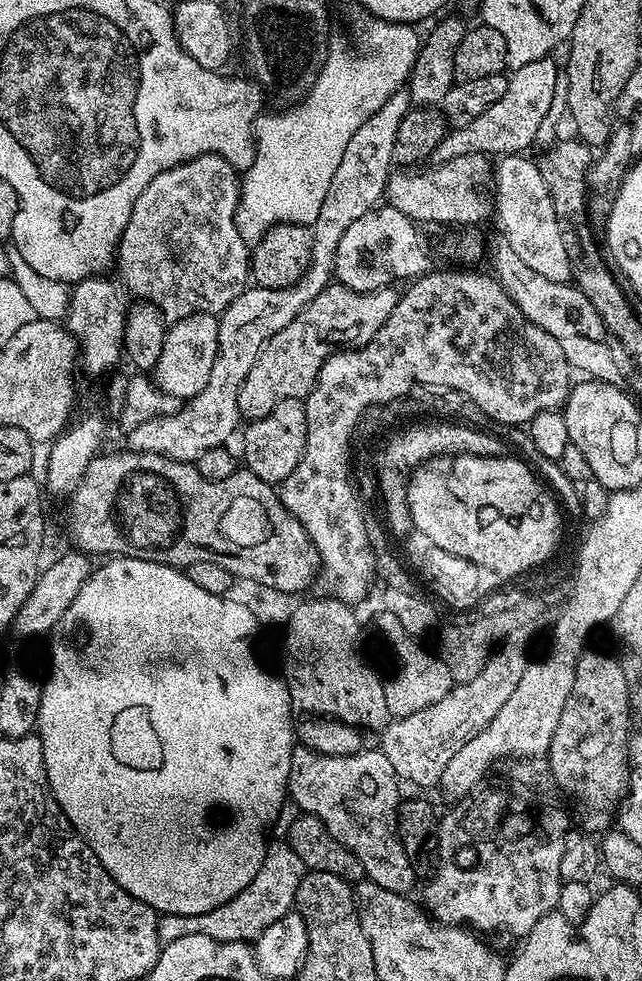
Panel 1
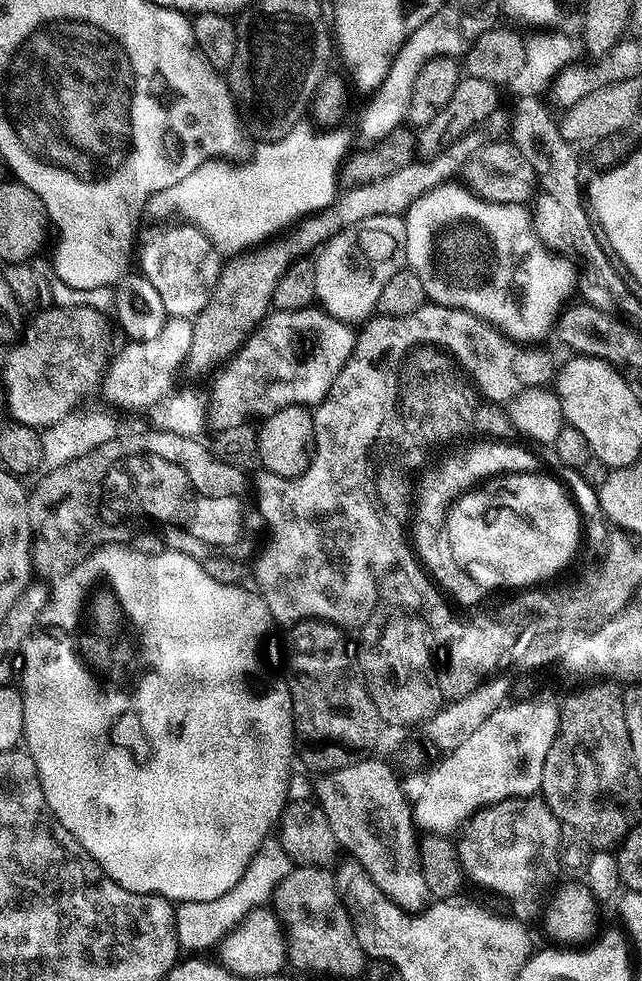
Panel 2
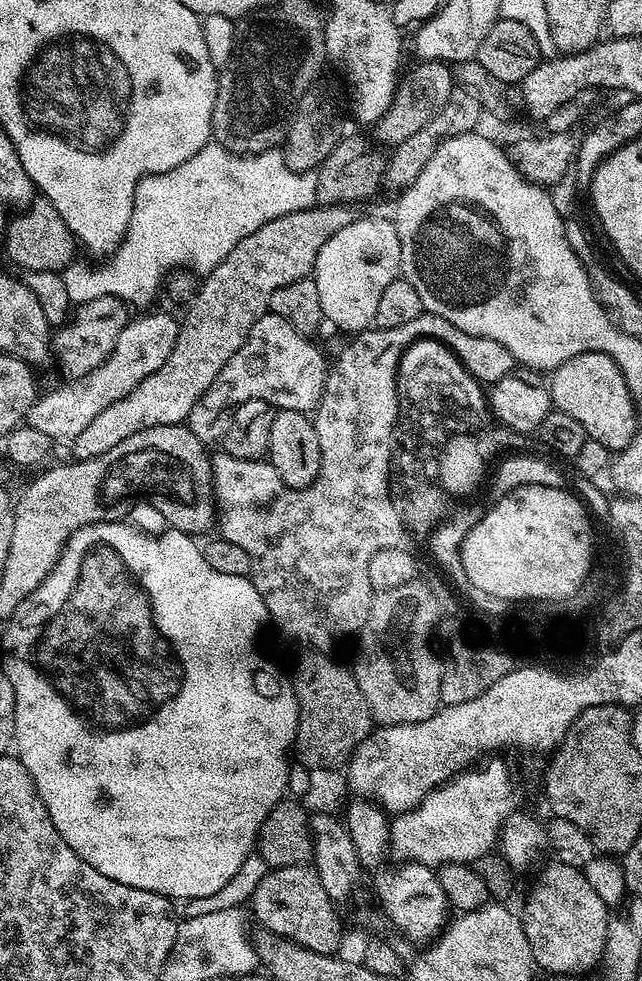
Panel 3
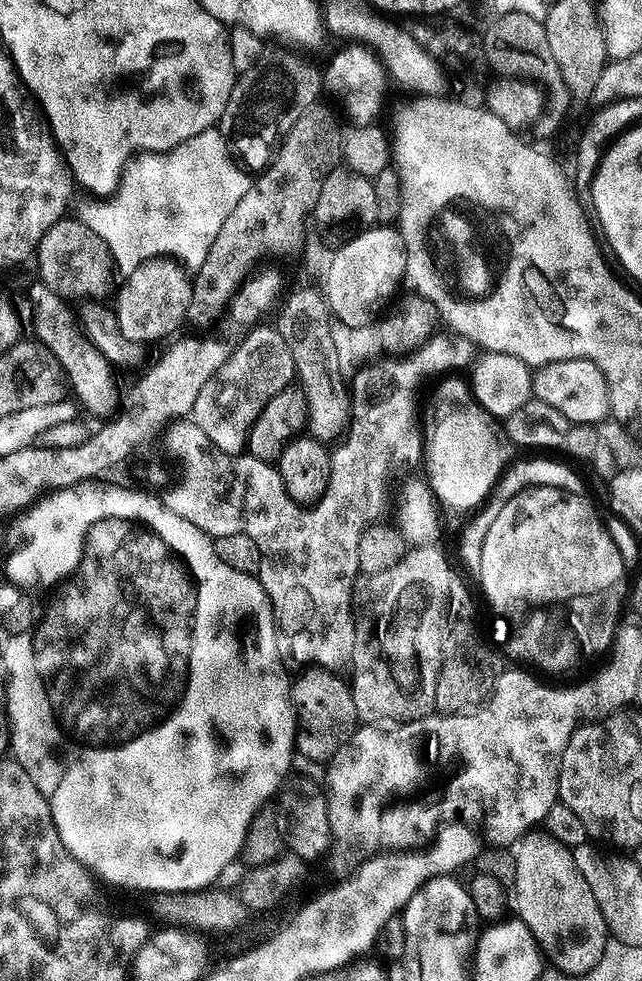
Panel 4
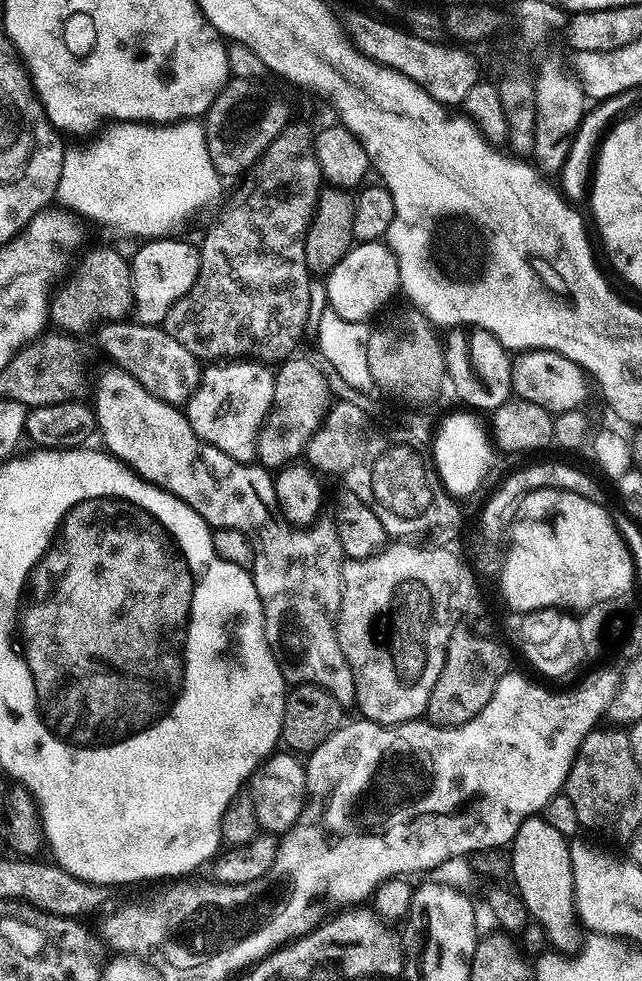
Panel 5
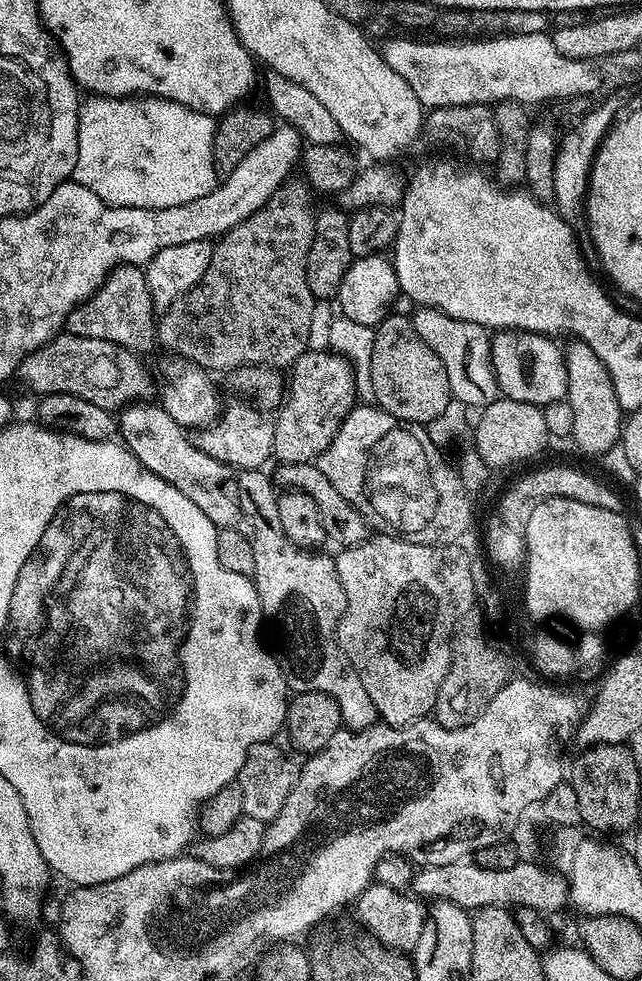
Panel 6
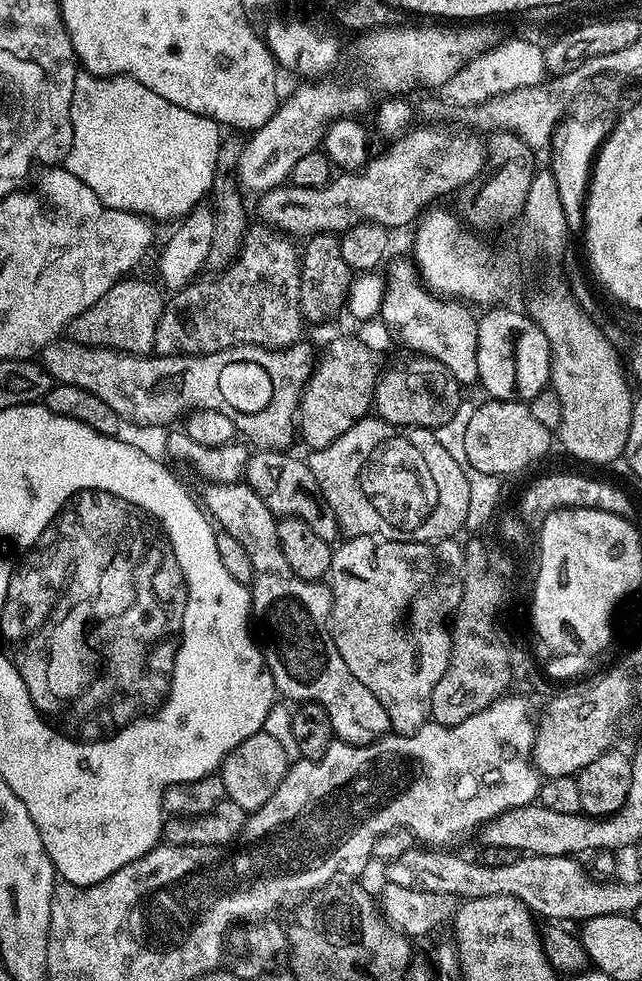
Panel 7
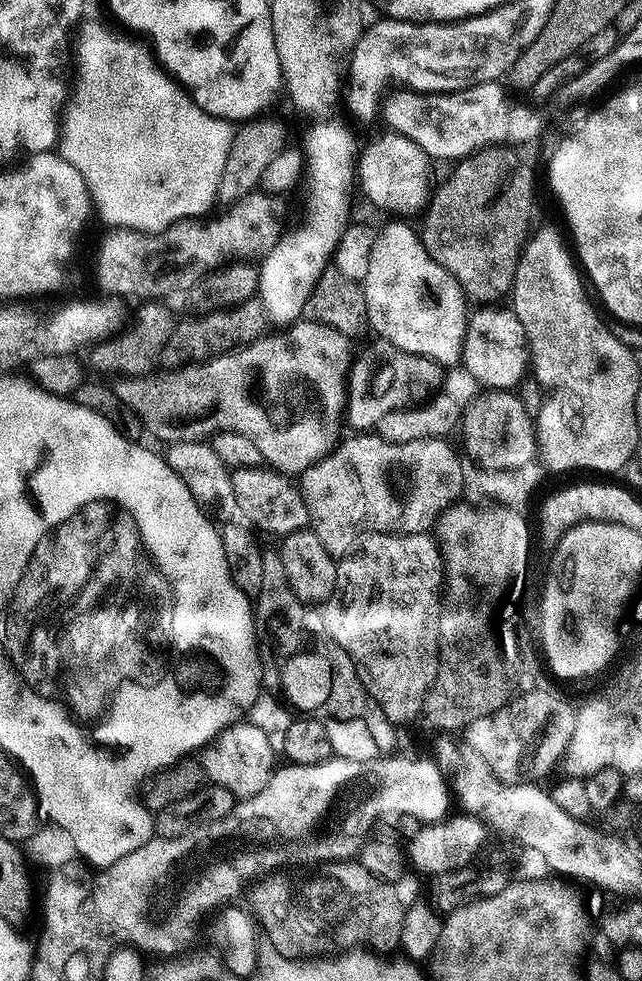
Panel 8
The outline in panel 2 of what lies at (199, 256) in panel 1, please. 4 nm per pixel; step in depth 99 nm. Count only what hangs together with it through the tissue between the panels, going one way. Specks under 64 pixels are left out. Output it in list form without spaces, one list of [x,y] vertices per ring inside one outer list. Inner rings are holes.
[[[189,223],[180,227],[184,228],[168,228],[141,244],[139,241],[139,271],[158,290],[169,317],[194,318],[206,307],[212,291],[216,289],[222,259],[220,260],[221,253],[214,250],[212,241],[201,228]]]

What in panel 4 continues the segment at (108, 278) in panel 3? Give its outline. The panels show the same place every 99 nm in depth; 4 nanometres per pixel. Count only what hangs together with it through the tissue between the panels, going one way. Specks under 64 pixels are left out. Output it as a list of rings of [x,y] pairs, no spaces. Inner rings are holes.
[[[201,130],[197,136],[191,136],[167,151],[133,155],[123,165],[111,195],[97,199],[100,200],[97,204],[82,205],[78,219],[95,234],[115,267],[124,268],[125,273],[133,272],[139,264],[157,258],[175,258],[185,269],[195,270],[206,260],[218,230],[222,230],[222,222],[226,222],[249,186],[249,173],[237,167],[226,155],[219,131]]]

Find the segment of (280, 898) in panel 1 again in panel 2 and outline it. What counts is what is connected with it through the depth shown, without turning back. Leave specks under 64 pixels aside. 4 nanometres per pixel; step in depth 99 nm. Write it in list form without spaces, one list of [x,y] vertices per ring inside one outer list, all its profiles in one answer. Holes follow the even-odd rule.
[[[270,838],[265,841],[264,847],[256,852],[247,866],[246,872],[230,890],[219,895],[218,898],[206,902],[181,901],[177,903],[175,905],[175,932],[181,947],[188,948],[203,936],[223,937],[238,926],[249,913],[265,907],[271,901],[272,895],[281,881],[291,875],[293,867],[293,861],[282,850],[280,844]]]

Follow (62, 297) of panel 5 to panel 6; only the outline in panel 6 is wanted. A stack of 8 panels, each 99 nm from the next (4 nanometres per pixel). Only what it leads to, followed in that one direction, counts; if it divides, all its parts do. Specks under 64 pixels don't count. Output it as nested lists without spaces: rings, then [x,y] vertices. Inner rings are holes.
[[[135,264],[118,265],[89,300],[84,300],[74,310],[70,310],[67,335],[102,338],[137,354],[145,354],[152,347],[155,349],[158,344],[158,312],[153,305],[150,286],[144,273],[145,269]]]

